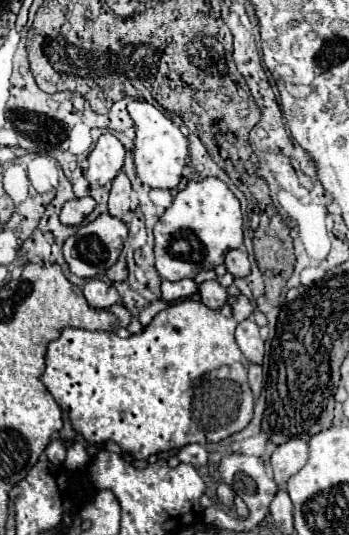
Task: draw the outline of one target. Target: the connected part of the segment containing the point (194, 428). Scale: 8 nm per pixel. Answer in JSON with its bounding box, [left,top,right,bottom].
[42,295,254,459]

